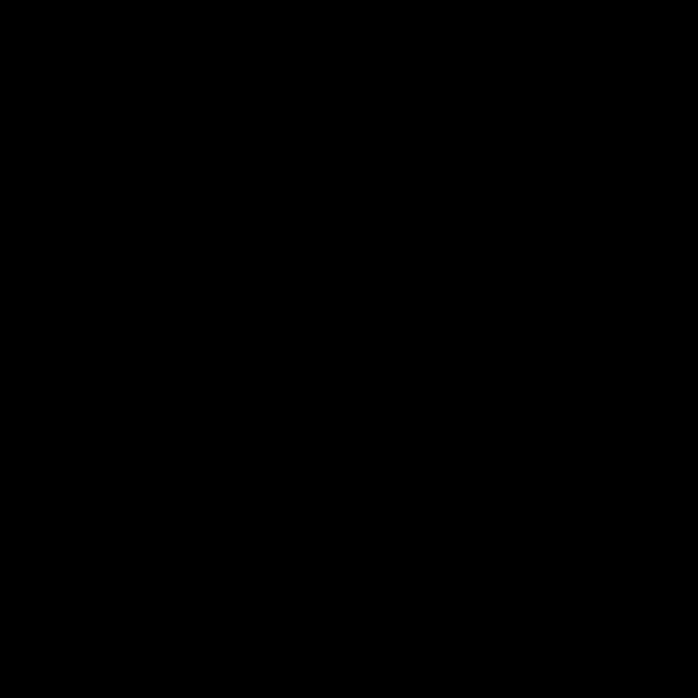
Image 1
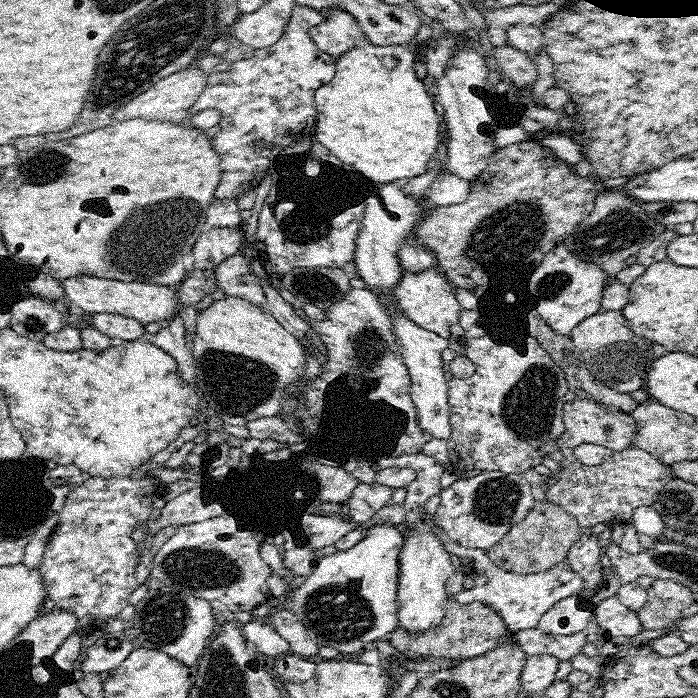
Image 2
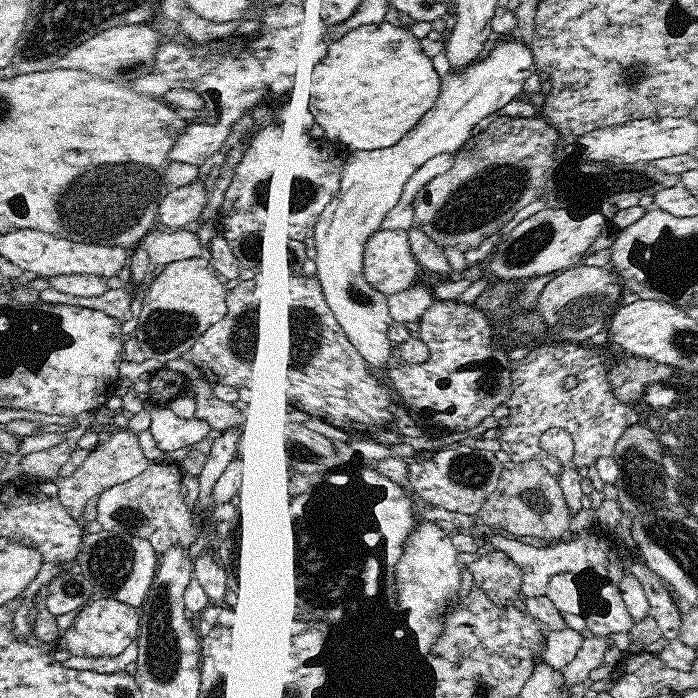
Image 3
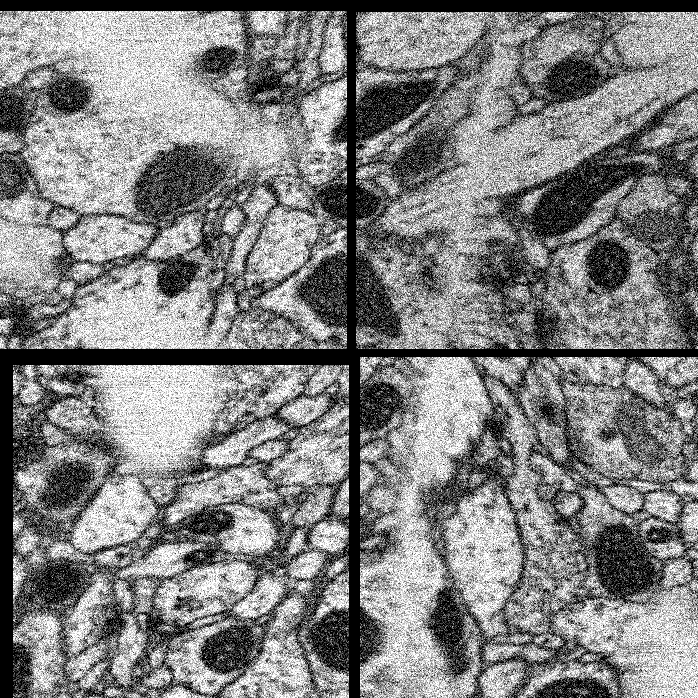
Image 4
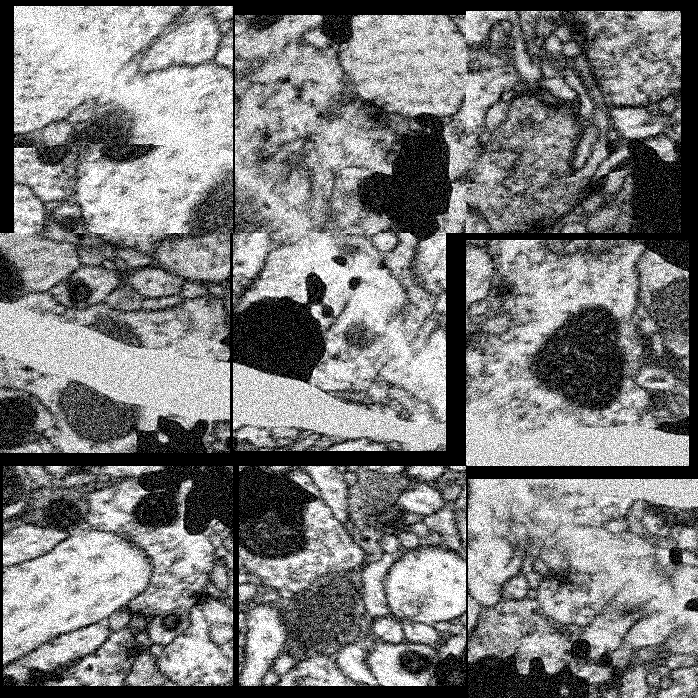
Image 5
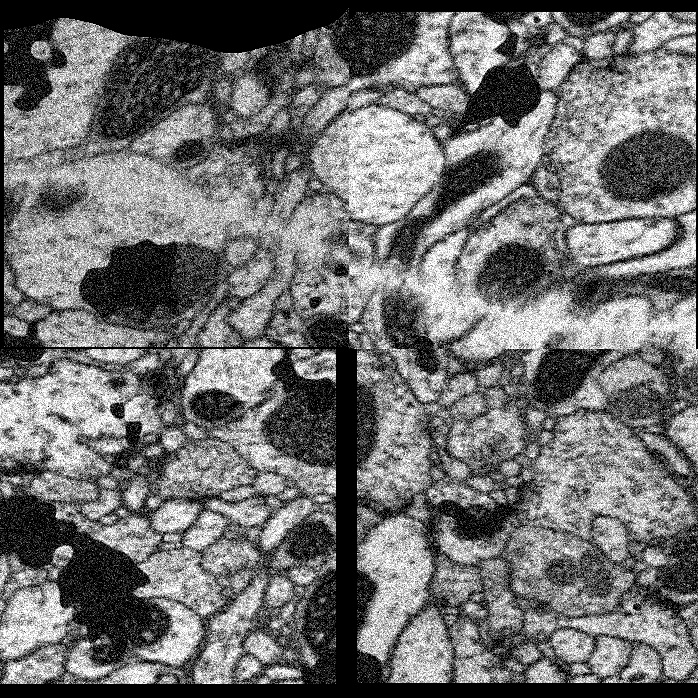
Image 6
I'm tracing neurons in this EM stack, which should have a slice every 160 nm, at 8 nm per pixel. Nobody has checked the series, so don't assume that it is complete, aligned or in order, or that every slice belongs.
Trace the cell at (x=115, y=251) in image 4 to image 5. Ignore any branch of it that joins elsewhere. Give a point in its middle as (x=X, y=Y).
(x=214, y=258)

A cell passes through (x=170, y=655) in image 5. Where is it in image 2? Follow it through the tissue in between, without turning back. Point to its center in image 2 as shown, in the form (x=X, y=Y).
(x=146, y=681)

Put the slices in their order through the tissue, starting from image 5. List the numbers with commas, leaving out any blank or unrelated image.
5, 2, 3, 6, 4

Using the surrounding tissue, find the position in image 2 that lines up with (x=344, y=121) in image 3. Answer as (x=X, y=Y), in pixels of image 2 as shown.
(x=352, y=144)

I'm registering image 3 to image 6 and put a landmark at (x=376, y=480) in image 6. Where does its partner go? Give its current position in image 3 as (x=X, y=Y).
(x=335, y=405)

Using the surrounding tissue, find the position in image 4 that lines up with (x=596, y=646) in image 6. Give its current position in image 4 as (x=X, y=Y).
(x=650, y=504)

